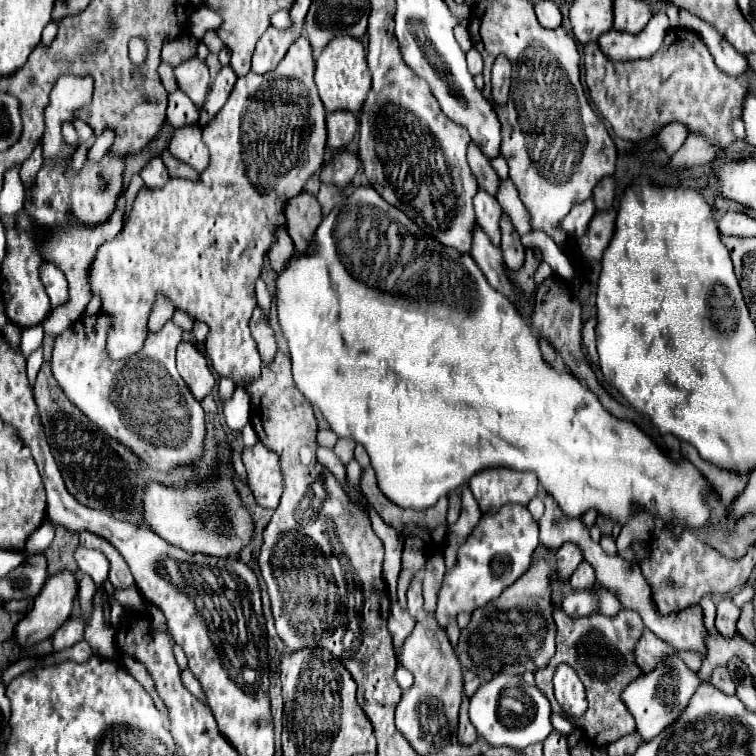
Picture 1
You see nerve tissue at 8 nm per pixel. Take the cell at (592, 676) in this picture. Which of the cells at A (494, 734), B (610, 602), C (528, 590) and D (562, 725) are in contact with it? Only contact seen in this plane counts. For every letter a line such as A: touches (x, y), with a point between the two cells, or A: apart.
A: touches (546, 696)
B: touches (608, 615)
C: touches (554, 640)
D: touches (572, 723)

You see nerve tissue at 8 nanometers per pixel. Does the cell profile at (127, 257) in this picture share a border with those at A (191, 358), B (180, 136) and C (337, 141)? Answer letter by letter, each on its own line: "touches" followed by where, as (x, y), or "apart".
A: touches (209, 364)
B: touches (207, 149)
C: touches (326, 129)

